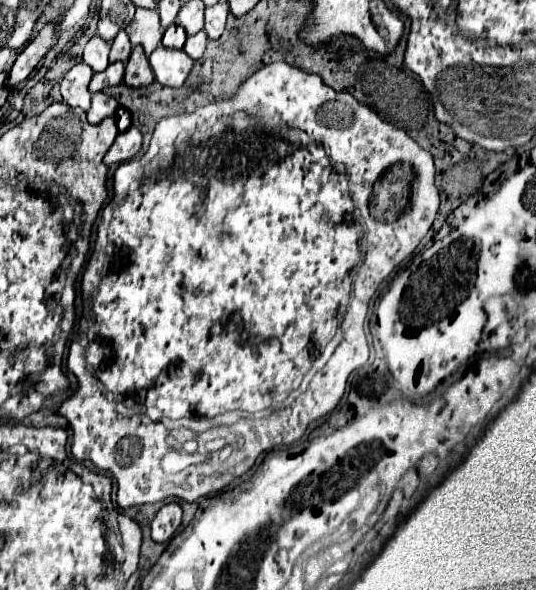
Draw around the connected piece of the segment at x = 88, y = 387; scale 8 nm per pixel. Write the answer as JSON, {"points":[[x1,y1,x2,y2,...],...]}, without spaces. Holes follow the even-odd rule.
{"points":[[279,61,279,62,273,62,273,63,268,63,268,64,265,64,265,65,264,65,264,66,263,66,263,67,262,67,262,68,261,68,261,69,259,69,259,70,258,70,258,71,257,71,257,73,253,73,253,75,251,75,251,76,250,76,250,77,249,77,249,79,247,79,247,81,245,81,245,83,243,83,243,85,241,85,241,89,239,89,239,91,237,91,237,95,235,95,235,97,233,97,233,99,229,99,229,101,221,101,221,103,211,103,211,105,205,105,205,107,201,107,201,109,197,109,197,111,193,111,193,113,189,113,189,115,175,115,175,117,163,117,163,119,161,119,161,123,159,123,159,125,157,125,157,127,155,127,155,133,153,133,153,139,151,139,151,145,149,145,149,149,147,149,147,153,145,153,145,155,141,155,141,159,139,159,139,157,135,157,135,159,131,159,131,161,127,161,127,163,121,163,121,165,119,165,119,167,117,167,117,171,115,171,115,175,113,175,113,199,111,199,111,203,109,203,109,205,105,205,105,207,103,207,103,211,101,211,101,225,99,225,99,233,97,233,97,241,95,241,95,251,93,251,93,255,91,255,91,259,89,259,89,263,87,263,87,267,85,267,85,275,83,275,83,285,89,285,89,289,85,289,85,287,83,287,83,293,85,293,85,295,89,295,89,293,93,293,93,291,95,291,95,287,97,287,97,283,101,283,101,285,99,285,99,289,97,289,97,293,95,293,95,295,93,295,93,325,91,325,91,327,89,327,89,339,91,339,91,345,95,345,95,343,97,343,97,345,101,345,101,349,99,349,99,351,101,351,101,355,103,355,103,359,101,359,101,363,99,363,99,367,101,367,101,373,99,373,99,375,97,375,97,377,99,377,99,379,97,379,97,377,95,377,95,375,93,375,93,373,89,373,89,371,87,371,87,361,85,361,85,347,83,347,83,345,81,345,81,343,79,343,79,341,73,341,73,343,71,343,71,349,69,349,69,359,67,359,67,369,69,369,69,371,71,371,71,373,75,373,75,375,77,375,77,379,79,379,79,389,77,389,77,391,75,391,75,393,73,393,73,395,71,395,71,397,69,397,69,399,67,399,67,401,65,401,65,403,63,403,63,405,61,405,61,407,59,407,59,413,61,413,61,415,65,415,65,417,67,417,67,421,69,421,69,423,71,423,71,429,73,429,73,433,75,433,75,437,73,437,73,445,71,445,71,451,73,451,73,455,75,455,75,459,79,459,79,461,83,461,83,459,89,459,89,461,93,461,93,465,95,465,95,467,97,467,97,469,103,469,103,471,111,471,111,473,113,473,113,477,115,477,115,479,117,479,117,505,119,505,119,507,121,507,121,509,127,509,127,507,133,507,133,505,143,505,143,503,157,503,157,501,163,501,163,499,167,499,167,497,179,497,179,499,185,499,185,501,195,501,195,499,199,499,199,497,203,497,203,495,211,495,211,493,217,493,217,491,221,491,221,489,223,489,223,487,227,487,227,485,229,485,229,483,231,483,231,481,233,481,233,479,237,479,237,477,241,477,241,475,243,475,243,473,247,473,247,471,249,471,249,469,251,469,251,467,253,467,253,463,255,463,255,459,257,459,257,457,259,457,259,453,263,453,263,451,267,451,267,449,273,449,273,447,277,447,277,445,281,445,281,443,285,443,285,445,287,445,287,443,295,443,295,441,297,441,297,439,301,439,301,437,303,437,303,433,305,433,305,429,307,429,307,427,309,427,309,423,311,423,311,421,315,421,315,419,321,419,321,417,325,417,325,415,327,415,327,413,331,413,331,411,333,411,333,409,335,409,335,407,337,407,337,403,339,403,339,401,341,401,341,397,343,397,343,393,345,393,345,381,347,381,347,380,348,380,348,377,349,377,349,373,351,373,351,371,353,371,353,369,357,369,357,367,361,367,361,365,363,365,363,363,365,363,365,361,367,361,367,359,368,359,368,363,369,363,369,303,370,303,370,300,371,300,371,299,372,299,372,297,373,297,373,296,374,296,374,295,375,295,375,294,376,294,376,293,377,293,377,291,378,291,378,289,380,289,380,288,377,288,377,287,381,287,381,285,382,285,382,284,383,284,383,283,384,283,384,281,385,281,385,280,386,280,386,279,387,279,387,278,388,278,388,277,389,277,389,275,390,275,390,274,391,274,391,273,392,273,392,272,393,272,393,271,394,271,394,270,395,270,395,269,396,269,396,268,397,268,397,267,398,267,398,266,399,266,399,265,400,265,400,264,401,264,401,261,405,261,405,260,406,260,406,259,407,259,407,257,411,257,411,255,413,255,413,251,415,251,415,249,413,249,413,247,417,247,417,245,419,245,419,241,421,241,421,239,423,239,423,237,425,237,425,233,427,233,427,231,429,231,429,227,431,227,431,223,433,223,433,219,435,219,435,213,437,213,437,209,439,209,439,191,437,191,437,187,435,187,435,181,433,181,433,179,435,179,435,167,433,167,433,157,431,157,431,153,427,153,427,151,425,151,425,149,421,149,421,147,419,147,419,145,417,145,417,143,415,143,415,141,413,141,413,139,411,139,411,137,409,137,409,135,407,135,407,133,405,133,405,131,403,131,403,129,397,129,397,127,393,127,393,125,391,125,391,123,387,123,387,121,383,121,383,119,379,119,379,117,377,117,377,113,375,113,375,111,371,111,371,109,369,109,369,107,367,107,367,105,361,105,361,103,359,103,359,101,357,101,357,99,355,99,355,97,353,97,353,95,351,95,351,93,345,93,345,91,341,91,341,93,339,93,339,91,335,91,335,89,331,89,331,87,327,87,327,85,325,85,325,83,323,83,323,81,321,81,321,77,317,77,317,75,311,75,311,73,305,73,305,71,301,71,301,69,299,69,299,68,298,68,298,67,293,67,293,66,291,66,291,65,289,65,289,64,288,64,288,63,285,63,285,62,284,62,284,61],[307,155,313,155,313,157,315,157,315,159,317,159,317,157,325,157,325,167,323,167,323,165,319,165,319,159,317,159,317,165,311,165,311,167,309,167,309,169,317,169,317,171,319,171,319,169,323,169,323,173,321,173,321,175,319,175,319,173,317,173,317,175,283,175,283,171,285,171,285,173,287,173,287,171,289,171,289,167,287,167,287,163,289,163,289,161,291,161,291,157,293,157,293,159,295,159,295,161,299,161,299,163,301,163,301,161,303,161,303,165,305,165,305,157,307,157],[395,163,403,163,403,165,409,165,409,167,411,167,411,169,413,169,413,173,415,173,415,179,413,179,413,183,411,183,411,197,409,197,409,205,407,205,407,207,405,207,405,209,403,209,403,211,401,211,401,213,399,213,399,215,397,215,397,217,395,217,395,221,393,221,393,223,391,223,391,221,385,221,385,219,381,219,381,217,375,217,375,215,373,215,373,213,371,213,371,209,369,209,369,199,371,199,371,193,373,193,373,185,375,185,375,183,377,183,377,179,379,179,379,177,381,177,381,175,383,175,383,173,385,173,385,171,387,171,387,169,389,169,389,167,391,167,391,165,395,165],[105,247,107,247,107,253,109,253,109,263,111,263,111,265,109,265,109,271,107,271,107,275,105,275,105,277,103,277,103,267,105,267,105,263,107,263,107,253,105,253],[363,271,365,271,365,273,369,273,369,283,368,283,368,281,367,281,367,284,366,284,366,283,364,283,364,288,363,288,363,283,362,283,362,282,365,282,365,281,362,281,362,279,361,279,361,273,363,273],[338,331,340,331,340,332,341,332,341,333,343,333,343,339,341,339,341,345,339,345,339,347,337,347,337,349,335,349,335,353,333,353,333,357,331,357,331,359,329,359,329,363,327,363,327,367,325,367,325,366,324,366,324,367,322,367,322,366,320,366,320,365,319,365,319,364,318,364,318,362,319,362,319,360,320,360,320,357,321,357,321,355,323,355,323,351,325,351,325,347,327,347,327,343,329,343,329,341,331,341,331,339,333,339,333,337,335,337,335,335,336,335,336,333,337,333,337,332,338,332],[107,391,111,391,111,393,115,393,115,397,129,397,129,399,131,399,131,397,133,397,133,399,137,399,137,397,139,397,139,399,137,399,137,401,141,401,141,403,143,403,143,405,139,405,139,409,141,409,141,413,143,413,143,415,161,415,161,417,169,417,169,419,177,419,177,417,183,417,183,415,187,415,187,413,195,413,195,415,209,415,209,417,213,417,213,415,221,415,221,413,225,413,225,411,233,411,233,409,245,409,245,411,251,411,251,413,255,413,255,411,261,411,261,409,266,409,266,417,265,417,265,419,255,419,255,421,251,421,251,419,249,419,249,423,247,423,247,419,246,419,246,418,245,418,245,420,244,420,244,421,241,421,241,423,239,423,239,443,237,443,237,445,235,445,235,451,231,451,231,453,227,453,227,455,223,455,223,453,213,453,213,455,211,455,211,457,209,457,209,459,207,459,207,461,203,461,203,463,199,463,199,465,195,465,195,467,189,467,189,469,185,469,185,471,183,471,183,473,175,473,175,475,167,475,167,473,165,473,165,471,163,471,163,469,162,469,162,468,163,468,163,467,161,467,161,459,163,459,163,457,165,457,165,453,169,453,169,451,173,451,173,449,175,449,175,451,184,451,184,450,183,450,183,449,182,449,182,446,183,446,183,445,184,445,184,442,187,442,187,438,198,438,198,442,202,442,202,440,201,440,201,438,200,438,200,437,199,437,199,436,196,436,196,435,195,435,195,434,194,434,194,433,193,433,193,432,192,432,192,431,191,431,191,430,190,430,190,429,187,429,187,428,185,428,185,427,184,427,184,425,188,425,188,424,190,424,190,422,196,422,196,423,197,423,197,425,198,425,198,422,197,422,197,419,196,419,196,418,194,418,194,417,193,417,193,414,192,414,192,415,191,415,191,414,190,414,190,415,189,415,189,416,186,416,186,417,184,417,184,418,182,418,182,419,178,419,178,420,177,420,177,421,176,421,176,430,172,430,172,429,167,429,167,428,166,428,166,427,165,427,165,426,164,426,164,425,163,425,163,424,162,424,162,423,160,423,160,422,152,422,152,421,150,421,150,422,148,422,148,423,144,423,144,422,143,422,143,421,142,421,142,419,141,419,141,418,140,418,140,417,138,417,138,416,137,416,137,415,125,415,125,417,123,417,123,415,119,415,119,413,117,413,117,405,115,405,115,399,113,399,113,401,109,401,109,399,107,399,107,397,105,397,105,395,107,395]]}

